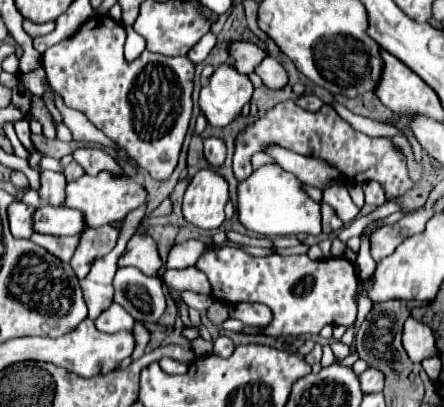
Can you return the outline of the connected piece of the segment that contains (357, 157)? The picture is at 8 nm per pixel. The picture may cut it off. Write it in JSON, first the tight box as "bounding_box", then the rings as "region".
{"bounding_box":[233,99,413,199],"region":[[[293,99],[277,103],[267,115],[259,117],[253,125],[249,125],[239,137],[235,145],[235,157],[233,157],[233,171],[239,181],[251,175],[251,155],[261,151],[265,143],[277,143],[281,147],[287,147],[301,155],[311,155],[325,159],[327,163],[335,165],[345,181],[351,183],[363,183],[369,179],[375,179],[383,185],[387,199],[403,195],[413,181],[407,177],[405,157],[391,145],[385,137],[369,137],[365,133],[355,131],[345,119],[337,115],[337,111],[331,105],[323,105],[319,111],[307,111],[301,109]]]}

